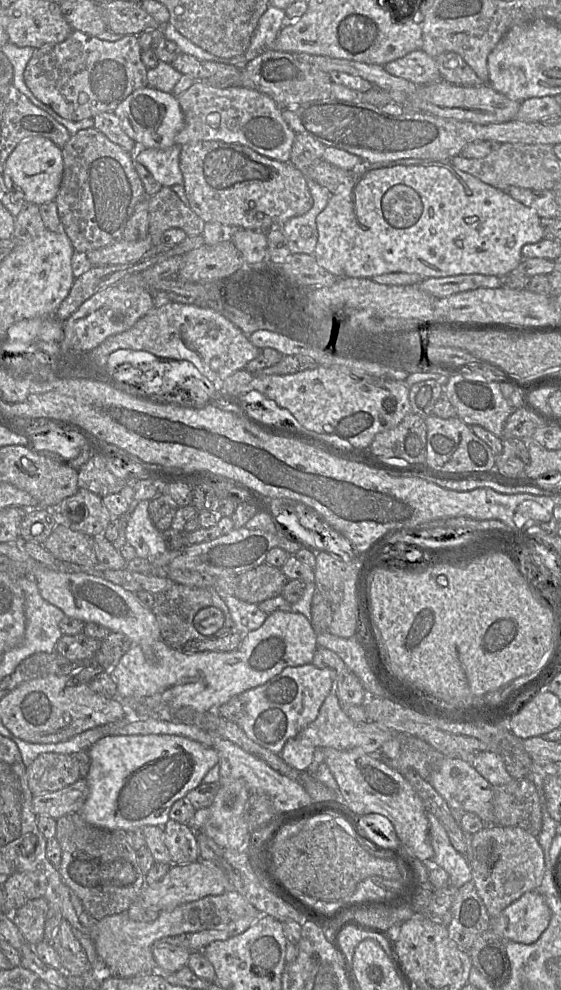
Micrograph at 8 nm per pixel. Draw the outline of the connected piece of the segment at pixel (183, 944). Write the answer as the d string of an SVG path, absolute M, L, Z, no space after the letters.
M186 934L162 938L152 947L158 971L163 974L174 973L186 966L192 952Z

